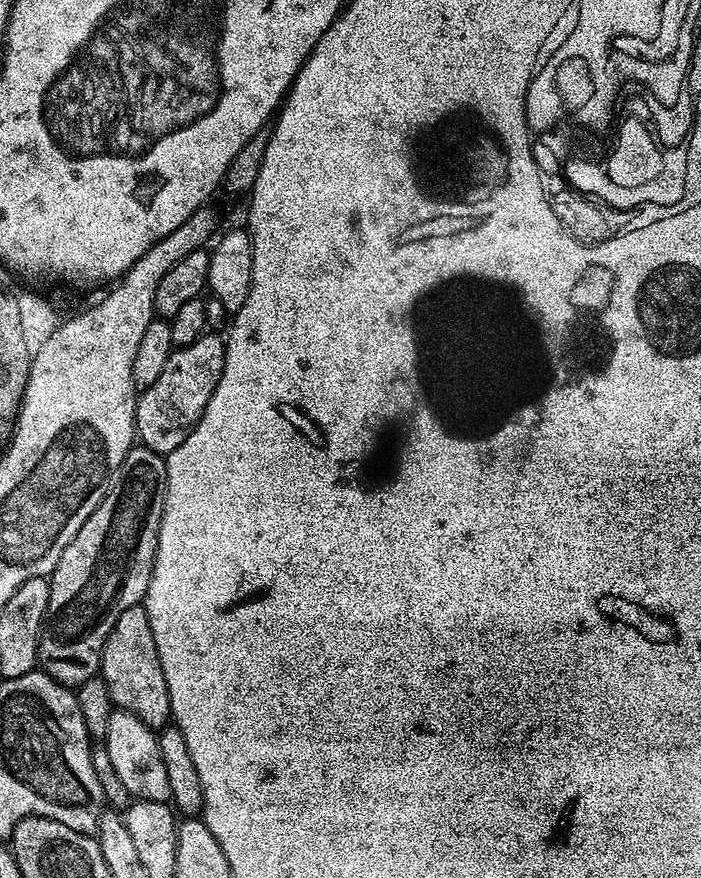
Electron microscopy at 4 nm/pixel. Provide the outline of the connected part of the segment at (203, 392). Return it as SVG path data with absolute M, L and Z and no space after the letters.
M205 334L194 342L173 347L154 386L143 389L136 398L136 434L143 447L167 454L182 446L202 418L218 386L218 378L222 378L226 362L225 343L223 335Z

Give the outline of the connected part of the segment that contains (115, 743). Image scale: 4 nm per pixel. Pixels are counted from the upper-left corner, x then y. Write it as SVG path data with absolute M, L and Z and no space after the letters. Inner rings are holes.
M113 710L102 744L107 748L110 762L114 765L114 770L118 770L118 778L122 778L122 786L126 786L129 797L154 802L171 801L170 778L166 778L160 741L157 733L148 728L142 718L129 712Z

